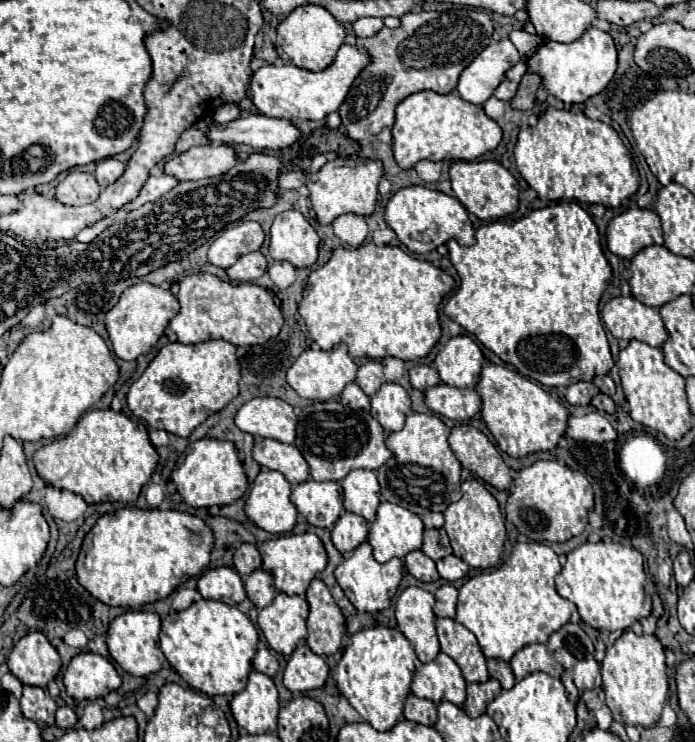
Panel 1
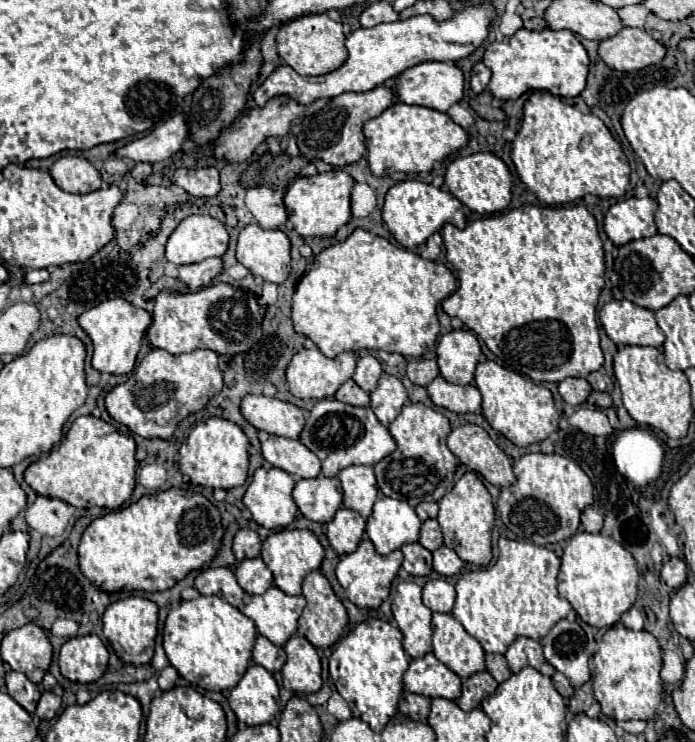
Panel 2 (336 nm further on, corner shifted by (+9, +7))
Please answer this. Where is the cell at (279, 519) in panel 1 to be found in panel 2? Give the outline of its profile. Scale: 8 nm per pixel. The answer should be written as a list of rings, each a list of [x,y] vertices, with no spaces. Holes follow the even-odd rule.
[[[262,466],[252,476],[252,482],[244,494],[244,504],[260,526],[268,530],[284,528],[294,520],[298,510],[292,498],[294,486],[296,482],[288,472]]]

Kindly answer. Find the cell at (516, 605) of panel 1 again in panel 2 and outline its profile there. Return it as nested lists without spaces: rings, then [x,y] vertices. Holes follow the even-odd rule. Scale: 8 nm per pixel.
[[[500,538],[498,546],[500,556],[494,566],[460,574],[452,616],[486,652],[506,654],[508,646],[520,636],[544,638],[558,620],[568,616],[572,606],[556,590],[560,558],[552,550],[508,538]]]

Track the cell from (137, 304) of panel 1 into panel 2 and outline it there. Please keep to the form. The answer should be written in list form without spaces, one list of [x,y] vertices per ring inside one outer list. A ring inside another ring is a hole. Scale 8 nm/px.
[[[116,298],[116,300],[100,302],[98,306],[80,314],[78,324],[92,340],[92,346],[94,346],[92,368],[94,370],[108,372],[108,374],[130,374],[134,370],[134,362],[140,350],[142,336],[146,328],[152,324],[152,316],[146,310],[136,308],[126,300]]]

